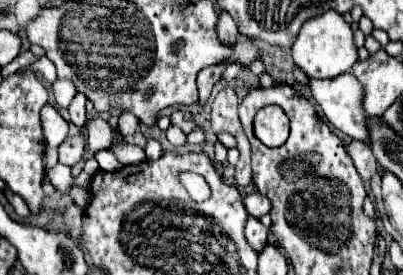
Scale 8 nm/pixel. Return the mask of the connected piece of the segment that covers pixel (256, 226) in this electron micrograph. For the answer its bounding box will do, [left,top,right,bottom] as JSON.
[245,218,269,250]

